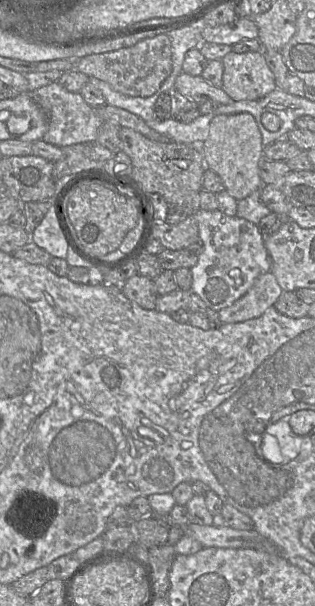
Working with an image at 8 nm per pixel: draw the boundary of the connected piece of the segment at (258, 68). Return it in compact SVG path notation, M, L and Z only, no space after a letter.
M232 50L223 57L222 63L224 67L222 89L233 101L259 100L277 88L263 51L236 53Z

